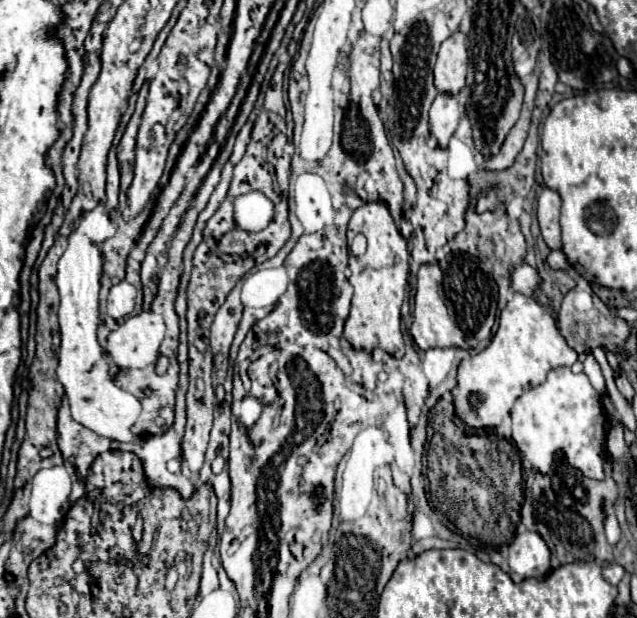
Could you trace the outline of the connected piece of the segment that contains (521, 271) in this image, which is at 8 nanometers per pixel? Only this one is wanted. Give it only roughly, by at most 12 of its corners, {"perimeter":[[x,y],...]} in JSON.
{"perimeter":[[529,264],[511,272],[511,288],[525,296],[533,294],[539,274]]}

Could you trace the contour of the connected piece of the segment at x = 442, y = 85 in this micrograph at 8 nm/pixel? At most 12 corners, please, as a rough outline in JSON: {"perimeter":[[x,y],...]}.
{"perimeter":[[465,34],[441,44],[433,68],[437,92],[455,96],[467,76]]}

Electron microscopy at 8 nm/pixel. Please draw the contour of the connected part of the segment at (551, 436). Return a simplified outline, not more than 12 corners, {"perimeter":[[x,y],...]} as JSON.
{"perimeter":[[553,368],[511,410],[541,476],[557,450],[605,478],[609,420],[589,378]]}

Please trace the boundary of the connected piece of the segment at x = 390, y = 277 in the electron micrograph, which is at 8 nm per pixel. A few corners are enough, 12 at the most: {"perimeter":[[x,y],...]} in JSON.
{"perimeter":[[381,202],[357,208],[347,240],[355,350],[403,358],[407,240]]}

